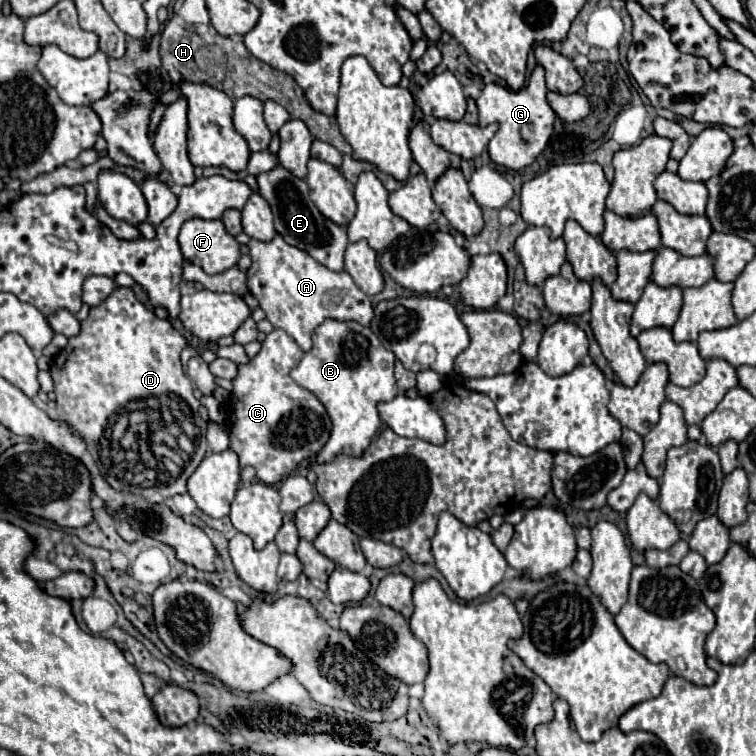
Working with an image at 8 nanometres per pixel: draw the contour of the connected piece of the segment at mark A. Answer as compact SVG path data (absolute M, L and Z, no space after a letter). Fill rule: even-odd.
M276 236L270 242L250 240L248 248L252 256L252 266L246 272L250 294L258 300L272 326L290 334L304 352L312 348L314 328L326 318L356 320L364 326L370 324L374 316L372 304L348 272L332 272L324 268L306 252L286 244L282 236Z

